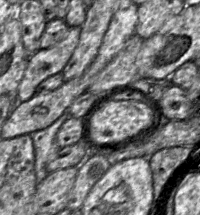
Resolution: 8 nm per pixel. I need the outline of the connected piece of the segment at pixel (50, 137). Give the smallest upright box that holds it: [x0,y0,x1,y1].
[31,111,70,185]

